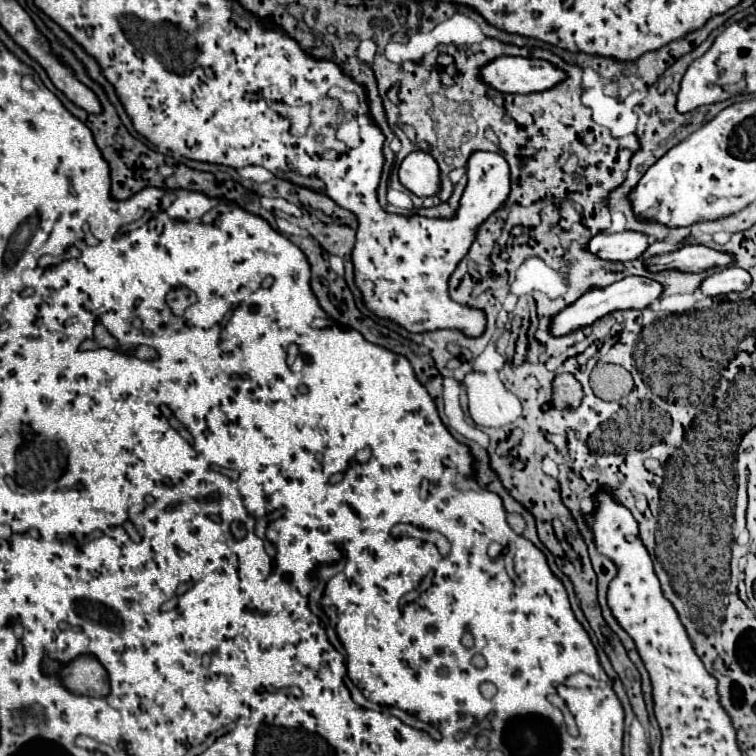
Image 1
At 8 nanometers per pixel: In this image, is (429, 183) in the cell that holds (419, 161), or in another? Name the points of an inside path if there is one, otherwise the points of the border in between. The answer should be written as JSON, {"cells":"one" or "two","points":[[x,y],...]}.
{"cells":"one","points":[[422,173]]}

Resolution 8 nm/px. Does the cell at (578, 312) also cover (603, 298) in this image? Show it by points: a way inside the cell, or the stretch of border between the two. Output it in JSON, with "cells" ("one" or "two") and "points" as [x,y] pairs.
{"cells":"one","points":[[581,307]]}

